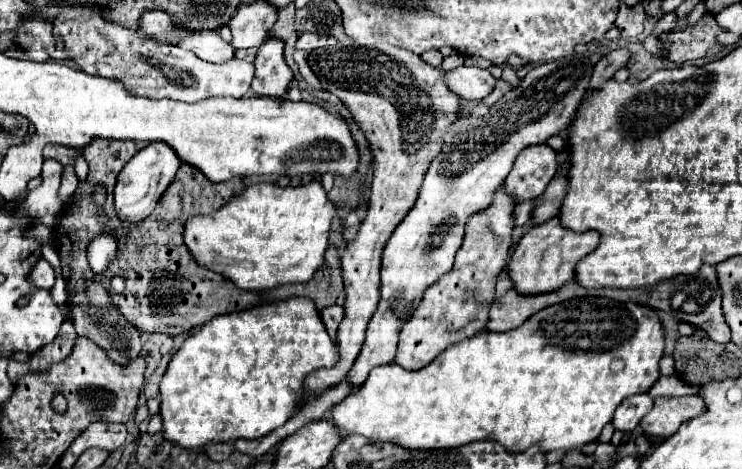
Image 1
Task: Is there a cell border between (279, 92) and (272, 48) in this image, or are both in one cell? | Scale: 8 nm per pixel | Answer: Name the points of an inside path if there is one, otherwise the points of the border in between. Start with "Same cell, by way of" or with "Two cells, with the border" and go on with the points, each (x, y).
Same cell, by way of (282, 82)

